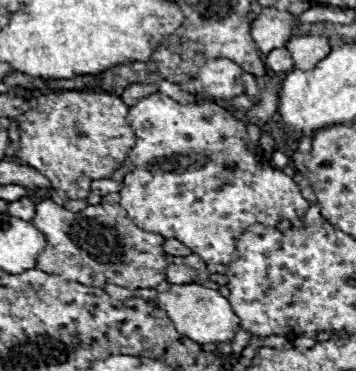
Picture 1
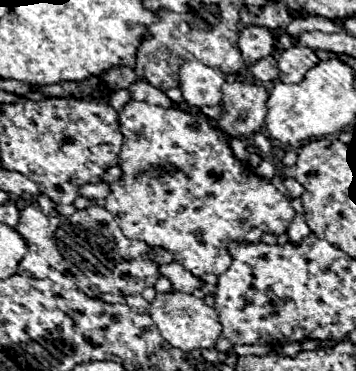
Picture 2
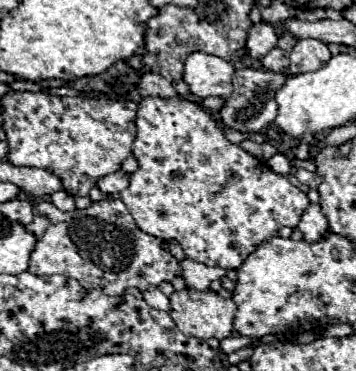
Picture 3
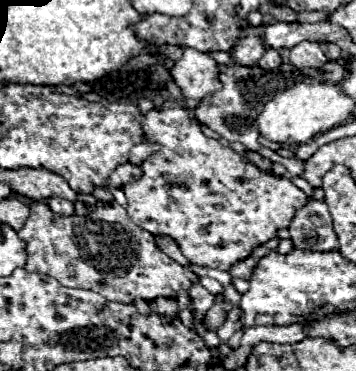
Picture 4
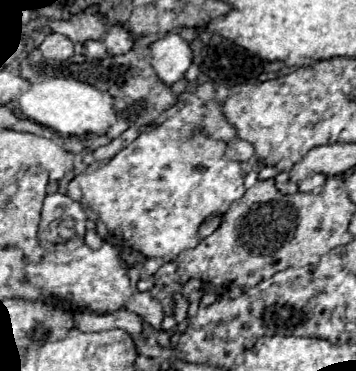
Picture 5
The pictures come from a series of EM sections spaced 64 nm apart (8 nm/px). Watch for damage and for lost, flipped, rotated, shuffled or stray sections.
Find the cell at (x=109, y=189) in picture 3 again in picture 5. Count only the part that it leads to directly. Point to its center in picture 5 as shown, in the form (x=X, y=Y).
(x=237, y=150)

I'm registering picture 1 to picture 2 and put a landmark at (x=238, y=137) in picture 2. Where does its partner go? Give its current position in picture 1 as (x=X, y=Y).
(x=251, y=128)

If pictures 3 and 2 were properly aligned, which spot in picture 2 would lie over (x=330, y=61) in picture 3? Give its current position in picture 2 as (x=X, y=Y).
(x=318, y=71)

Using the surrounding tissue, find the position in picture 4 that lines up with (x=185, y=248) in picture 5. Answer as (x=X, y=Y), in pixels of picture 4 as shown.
(x=190, y=264)

